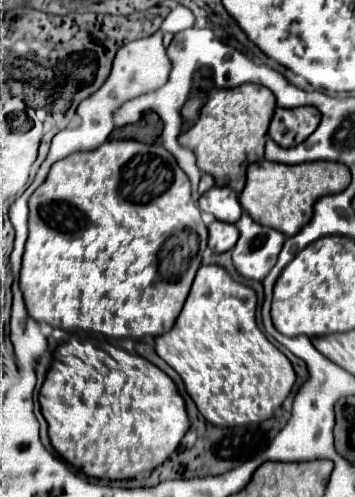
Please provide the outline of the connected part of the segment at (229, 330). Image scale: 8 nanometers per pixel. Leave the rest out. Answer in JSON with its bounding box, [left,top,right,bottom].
[156,265,296,427]

